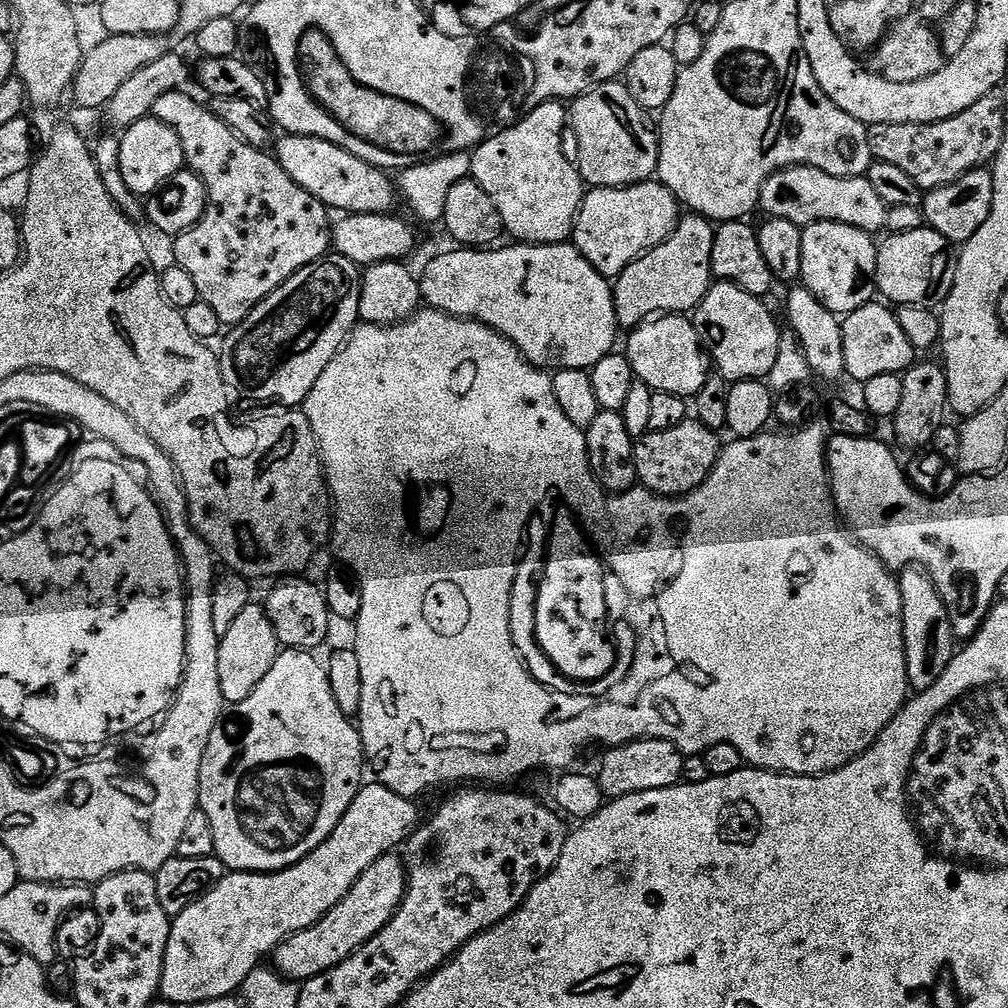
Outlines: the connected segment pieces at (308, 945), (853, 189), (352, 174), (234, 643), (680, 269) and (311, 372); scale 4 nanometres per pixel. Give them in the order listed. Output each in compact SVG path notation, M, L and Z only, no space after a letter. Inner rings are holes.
M389 854L378 858L360 875L358 882L318 922L306 930L287 936L274 953L274 967L287 980L303 982L338 966L391 922L404 900L406 873L399 855Z
M801 164L795 168L781 168L762 186L759 207L768 211L769 217L786 218L801 226L816 224L819 220L854 226L869 234L888 220L890 209L878 198L874 186L863 176L831 176L817 168Z
M281 135L275 141L274 155L276 161L314 198L318 198L329 210L335 210L340 214L351 214L353 212L382 212L391 213L392 199L397 198L398 192L387 180L381 169L368 164L362 158L326 142L322 138L313 136L290 136ZM276 148L276 149L275 149ZM393 188L393 189L392 189Z
M253 602L234 618L230 630L220 638L220 649L218 650L218 686L222 686L222 694L229 705L242 702L250 698L254 686L266 678L266 670L274 666L276 657L280 655L282 645L274 634L274 628L263 607Z
M688 214L658 247L651 248L645 256L639 256L633 264L626 266L626 270L622 270L622 274L615 277L612 289L617 325L621 329L631 330L649 318L655 318L661 314L688 314L697 308L714 283L712 251L715 237L716 228L713 221L695 214Z
M329 254L322 260L315 260L312 264L308 264L302 270L295 272L289 280L282 282L282 286L278 286L278 290L270 293L262 302L258 302L258 306L254 306L250 310L250 314L241 322L231 329L232 332L228 337L223 337L224 345L218 348L220 357L220 369L222 370L222 378L225 384L233 393L241 392L248 400L257 400L260 404L276 404L280 410L296 410L303 405L305 398L310 394L310 390L314 390L314 382L318 382L318 378L322 378L322 370L326 370L326 366L330 366L330 362L340 353L344 343L348 341L353 330L361 323L360 319L360 277L361 269L354 262L350 262L350 258L342 258L335 254Z

